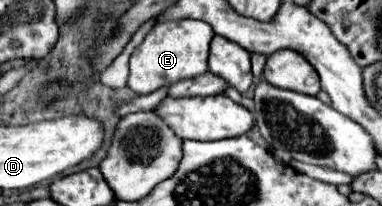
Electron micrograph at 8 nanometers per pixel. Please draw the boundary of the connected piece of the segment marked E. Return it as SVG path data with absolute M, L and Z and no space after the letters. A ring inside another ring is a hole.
M164 20L158 22L142 40L140 46L134 48L130 56L130 76L128 76L128 86L134 90L138 96L150 94L158 90L160 86L170 86L172 82L178 82L182 78L194 78L198 74L204 74L208 70L208 44L212 40L212 28L206 22L200 20Z

